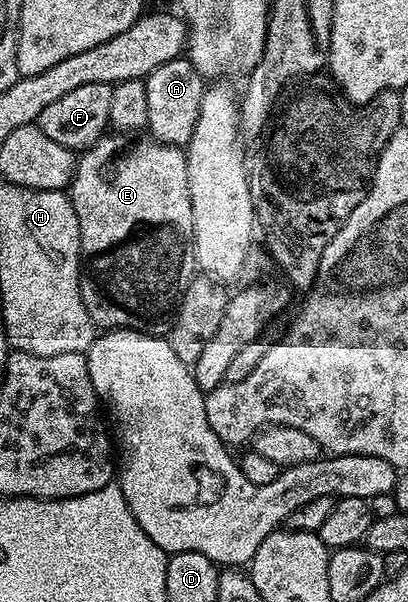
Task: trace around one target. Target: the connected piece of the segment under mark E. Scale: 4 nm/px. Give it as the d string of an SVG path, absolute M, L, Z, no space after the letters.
M106 133L102 135L101 138L93 144L93 146L87 147L84 151L80 152L79 158L76 160L73 168L73 178L67 188L67 194L70 201L73 202L75 217L79 217L79 237L81 238L81 296L83 297L83 305L87 309L87 313L91 318L93 318L94 324L96 324L98 328L120 329L123 331L141 331L144 333L144 335L165 337L168 336L169 330L171 330L173 327L173 320L177 317L177 304L180 303L190 279L194 278L195 275L195 260L193 258L193 218L191 217L189 182L187 181L187 161L185 160L185 152L180 147L168 147L166 143L159 143L152 137L144 137L145 139L137 138L141 137L129 138L121 133Z

